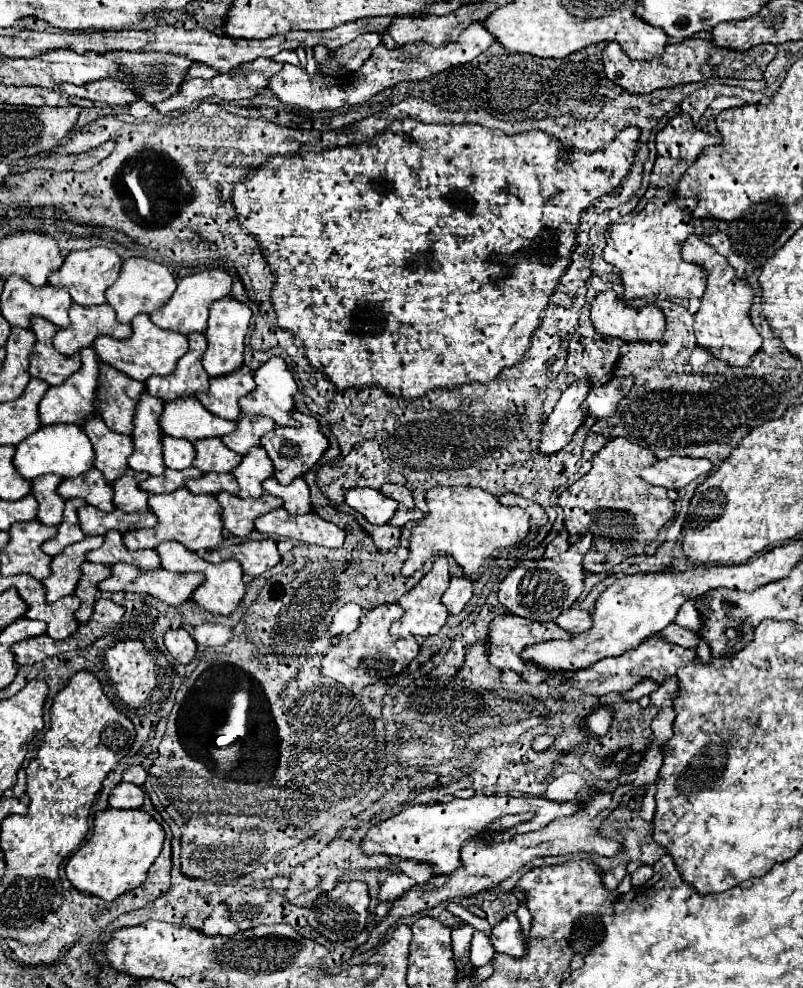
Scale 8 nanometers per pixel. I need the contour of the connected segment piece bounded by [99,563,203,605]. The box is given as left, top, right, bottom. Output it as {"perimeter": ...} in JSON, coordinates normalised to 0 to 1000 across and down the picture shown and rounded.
{"perimeter":[[[143,570],[136,574],[138,582],[123,588],[123,598],[163,598],[191,602],[208,612],[230,610],[250,592],[253,580],[213,580],[205,576],[176,578],[161,570]]]}

